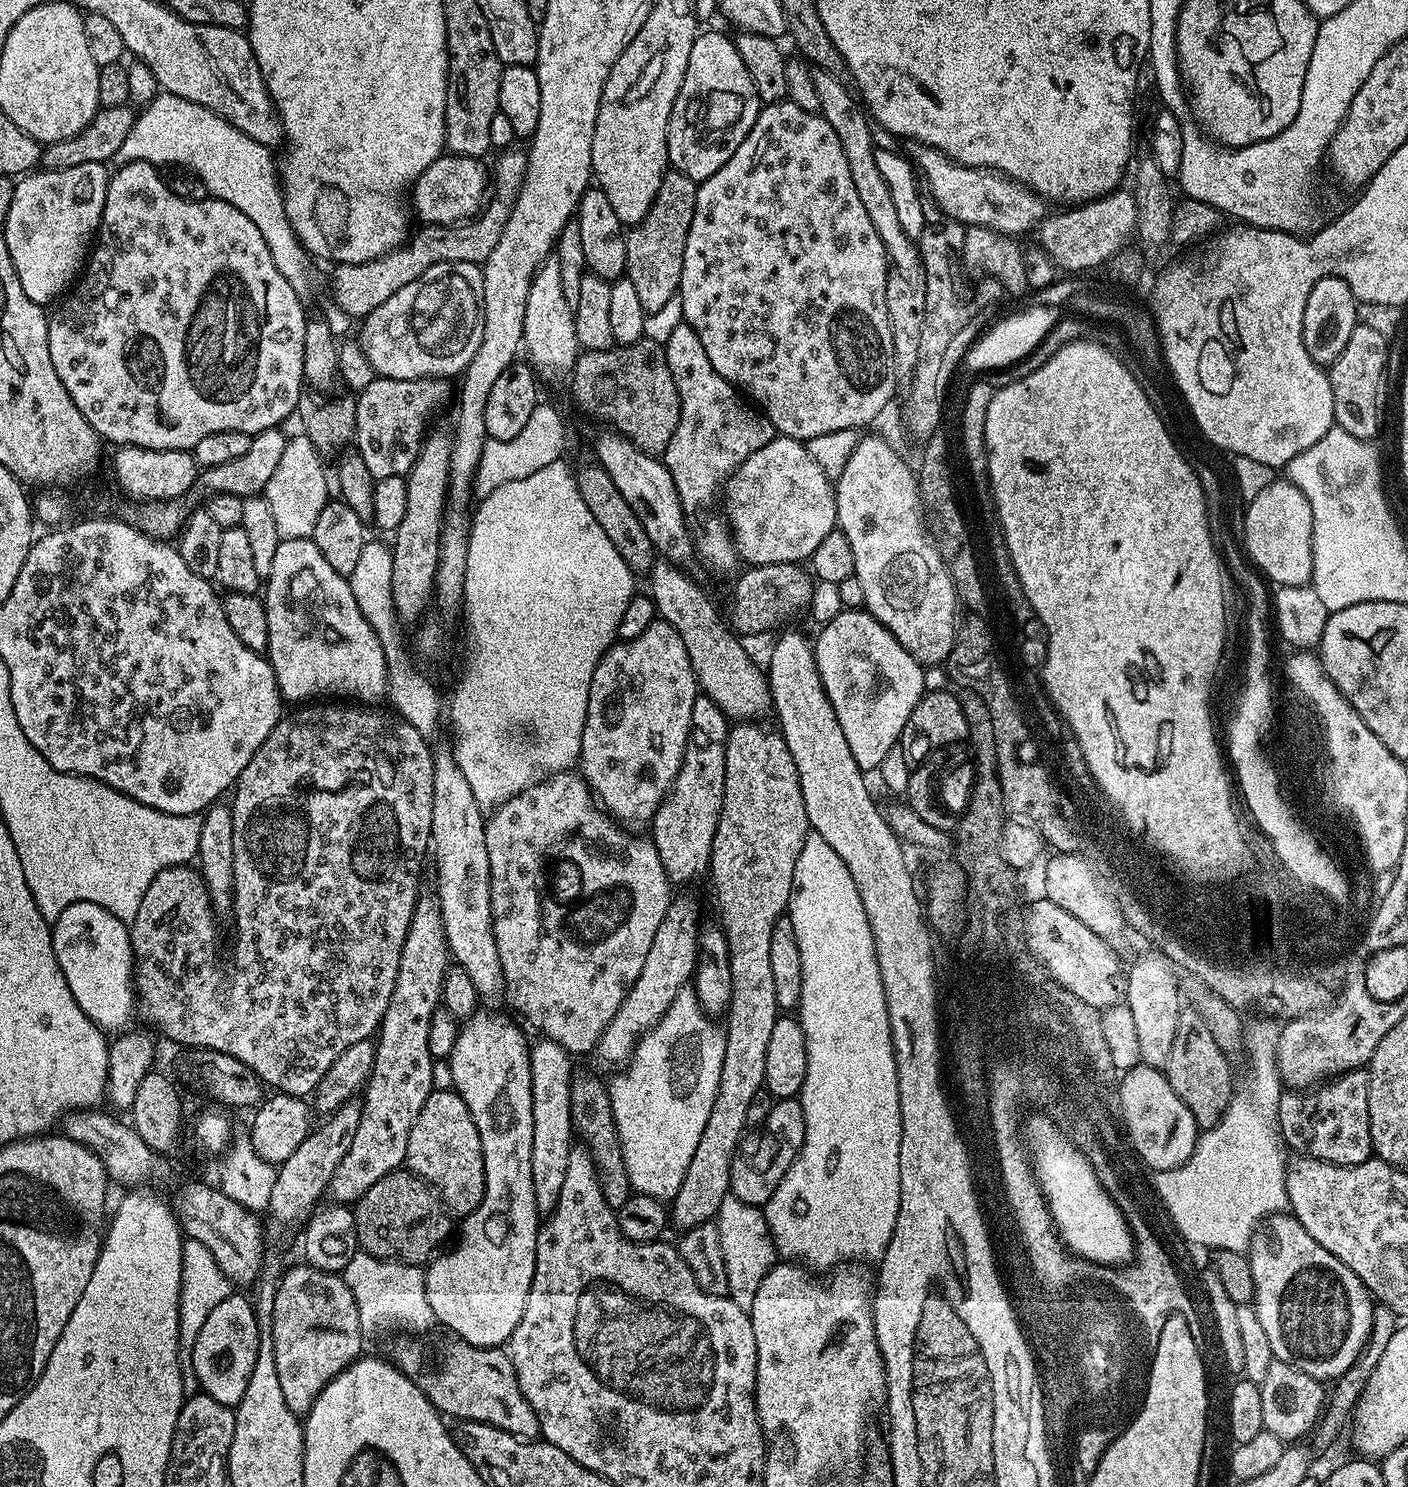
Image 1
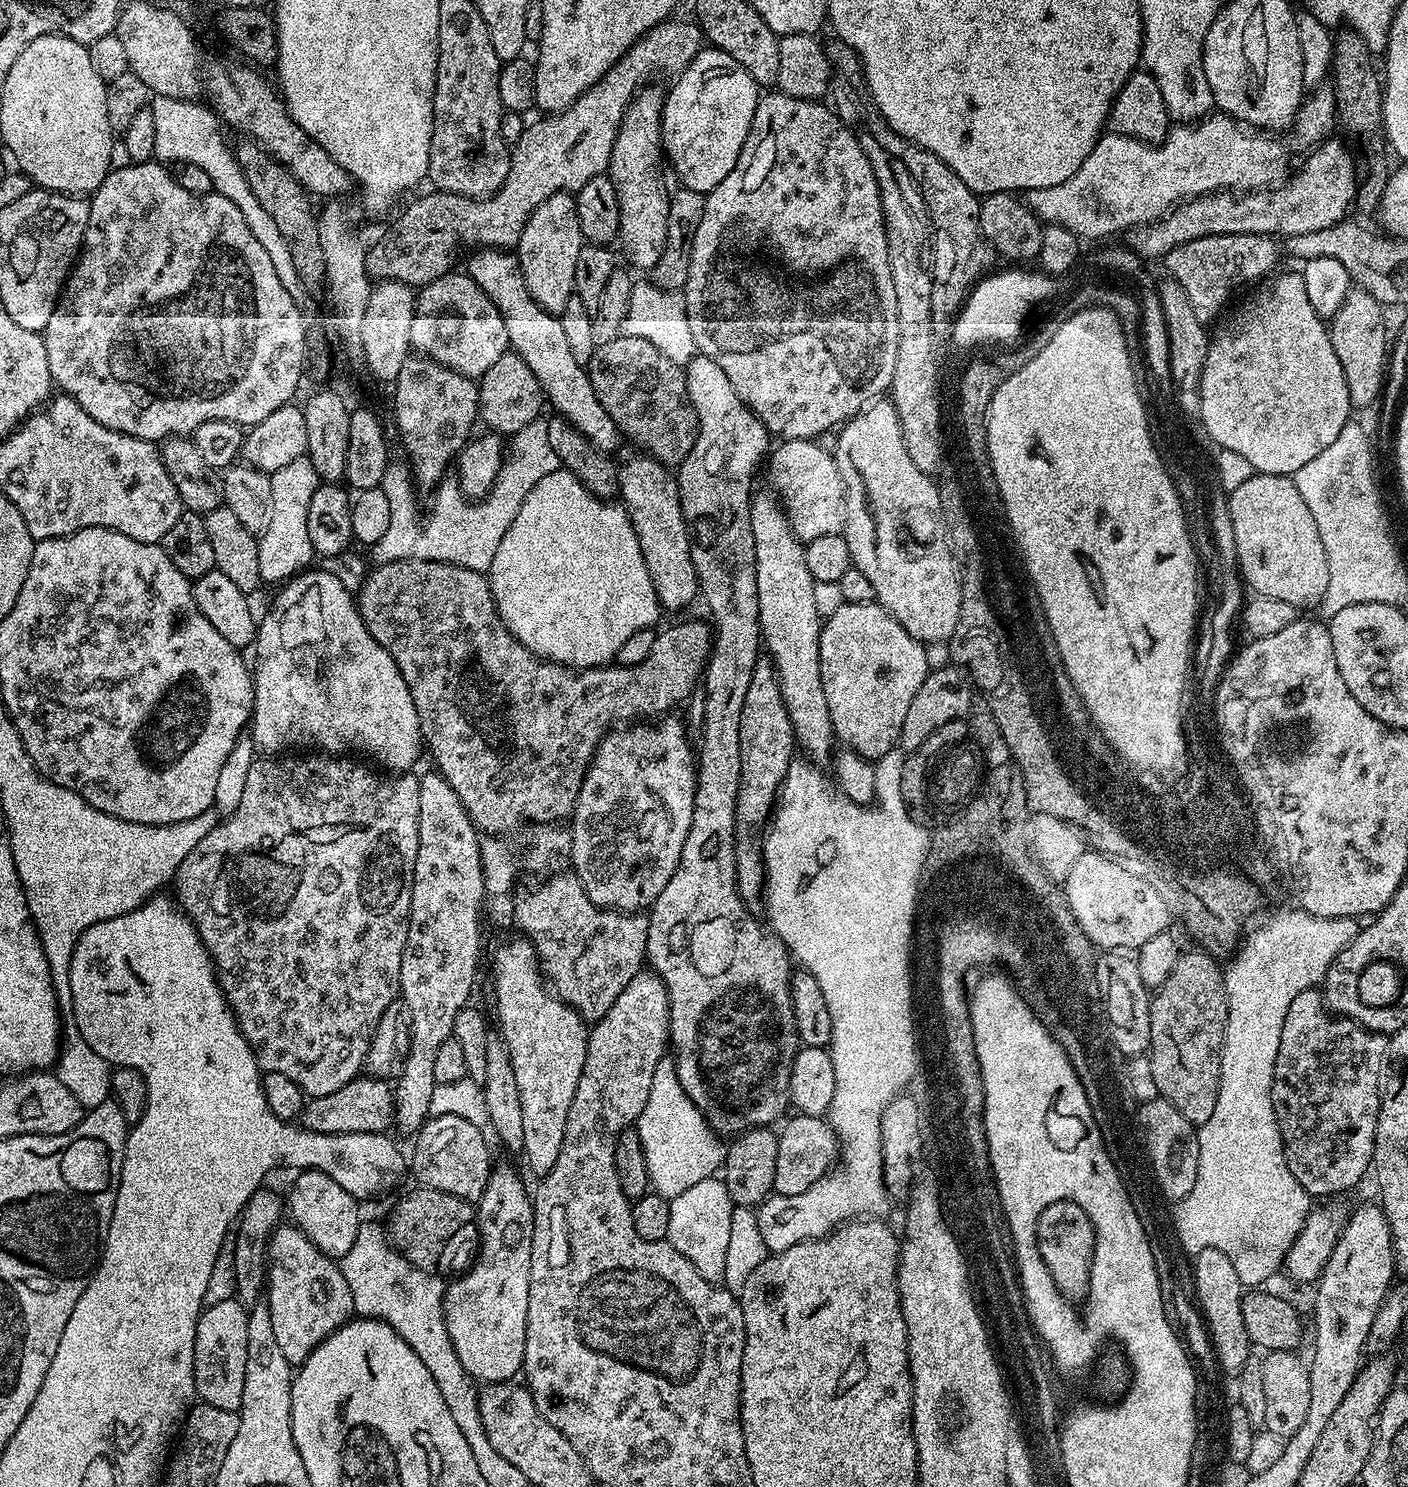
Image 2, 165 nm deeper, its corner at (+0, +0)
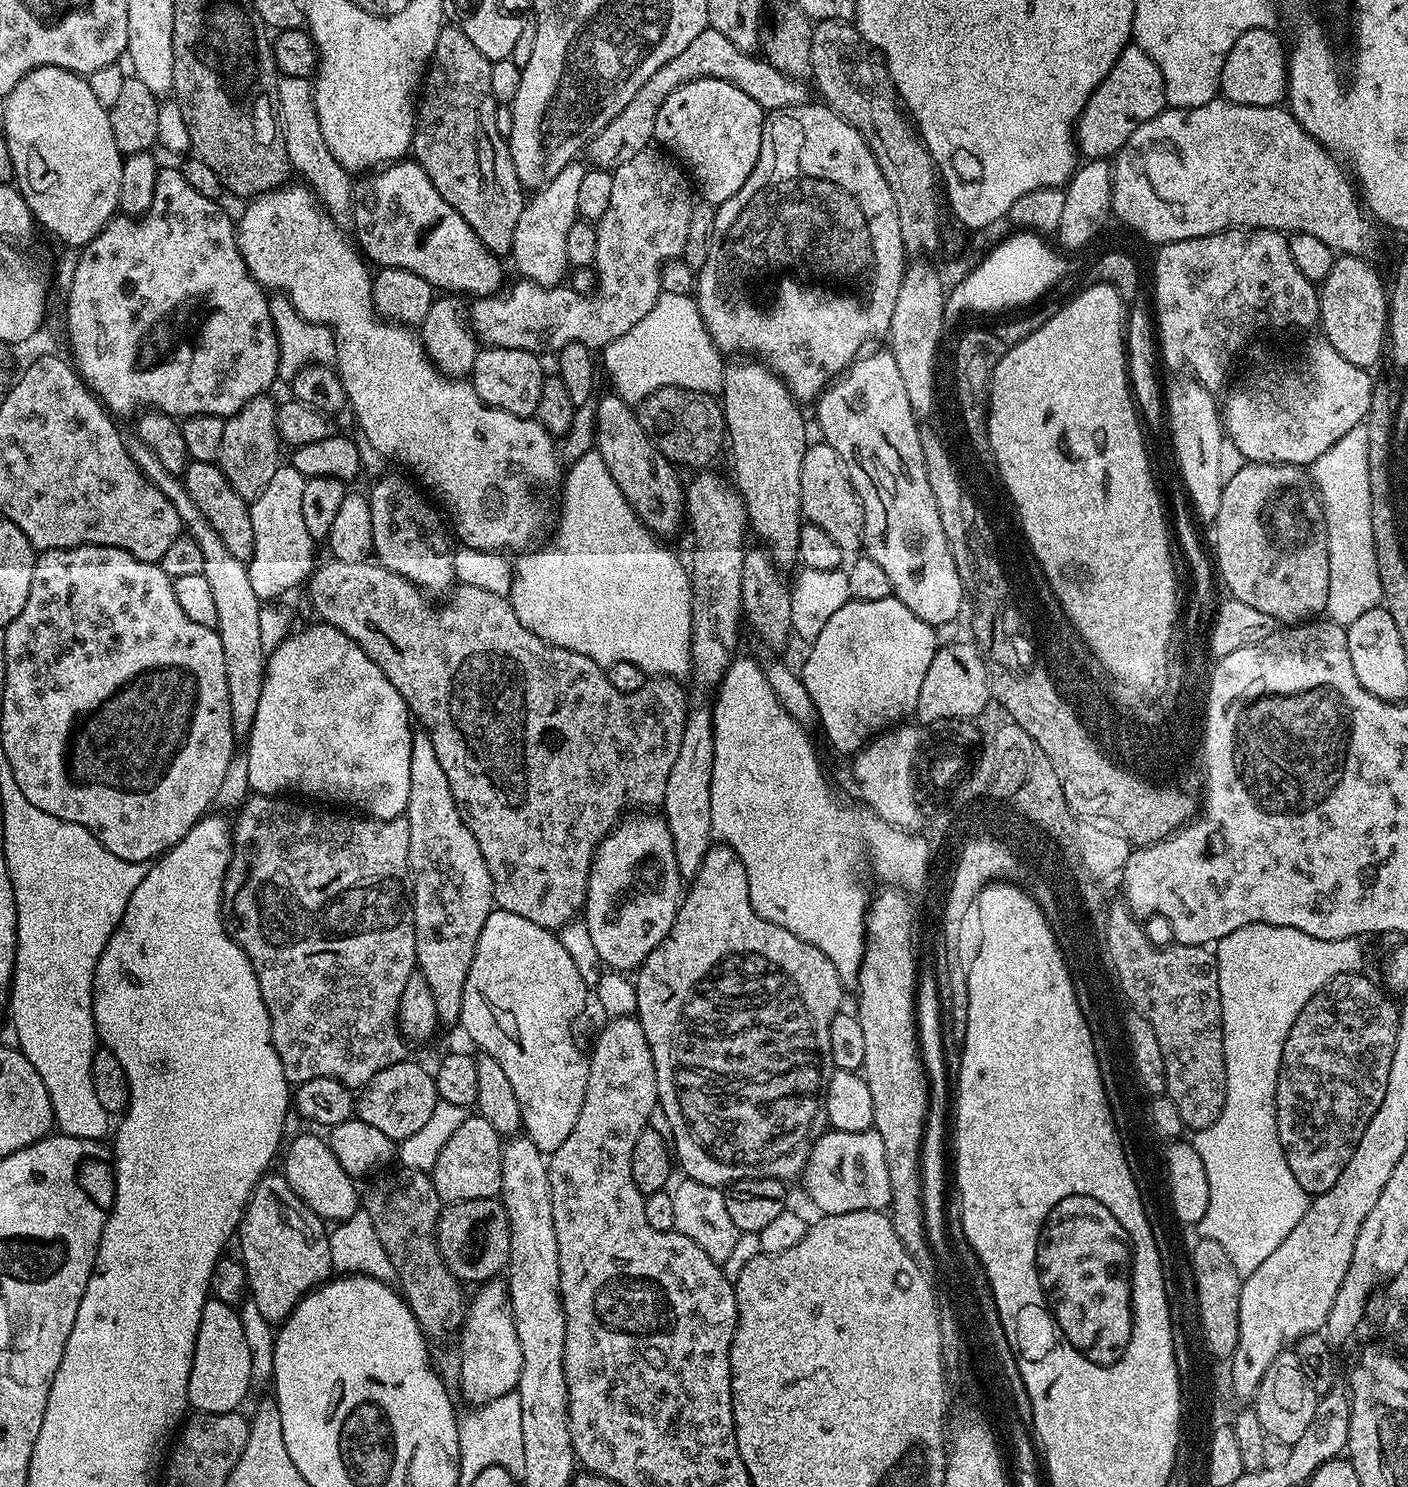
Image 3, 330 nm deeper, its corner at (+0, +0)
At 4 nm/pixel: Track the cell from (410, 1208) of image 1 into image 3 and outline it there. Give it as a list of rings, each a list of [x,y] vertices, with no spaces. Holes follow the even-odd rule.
[[[478,1198],[448,1204],[436,1223],[436,1248],[444,1265],[461,1282],[473,1280],[480,1286],[499,1277],[507,1269],[510,1258],[510,1218],[503,1203],[496,1198]]]

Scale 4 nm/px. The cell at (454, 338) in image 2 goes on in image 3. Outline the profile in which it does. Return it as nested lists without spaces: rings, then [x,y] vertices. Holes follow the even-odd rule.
[[[656,146],[643,148],[641,152],[634,154],[634,158],[630,158],[630,162],[622,162],[622,166],[612,172],[612,181],[614,186],[610,193],[610,206],[606,206],[606,214],[602,214],[596,224],[596,289],[583,296],[571,286],[543,288],[520,278],[512,289],[509,287],[503,294],[473,299],[470,304],[470,327],[481,345],[537,354],[559,354],[562,346],[570,342],[582,342],[582,346],[587,348],[603,350],[607,344],[614,342],[614,338],[622,338],[622,334],[626,334],[630,326],[638,326],[638,322],[642,322],[642,318],[650,314],[662,291],[660,271],[665,264],[679,261],[684,255],[686,236],[690,234],[694,188],[685,169],[671,155],[665,154]]]

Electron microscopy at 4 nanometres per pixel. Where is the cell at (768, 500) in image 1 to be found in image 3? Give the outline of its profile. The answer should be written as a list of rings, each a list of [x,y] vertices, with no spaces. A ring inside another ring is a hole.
[[[828,444],[809,447],[806,450],[806,458],[802,458],[802,510],[805,521],[814,526],[822,526],[822,530],[826,530],[826,534],[830,534],[834,542],[838,542],[845,554],[856,554],[861,551],[864,543],[864,506],[846,470],[846,462],[842,462],[842,458],[838,458],[838,450],[834,450]]]

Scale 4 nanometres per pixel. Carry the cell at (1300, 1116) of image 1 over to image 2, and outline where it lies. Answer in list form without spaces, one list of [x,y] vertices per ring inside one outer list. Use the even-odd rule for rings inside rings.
[[[1307,988],[1290,1002],[1290,1010],[1286,1010],[1286,1019],[1282,1021],[1282,1038],[1278,1038],[1278,1058],[1274,1062],[1274,1078],[1272,1079],[1272,1105],[1274,1114],[1278,1122],[1280,1137],[1284,1143],[1284,1157],[1286,1166],[1290,1166],[1290,1174],[1306,1190],[1309,1196],[1319,1198],[1326,1194],[1336,1196],[1339,1192],[1344,1192],[1347,1188],[1352,1188],[1364,1175],[1369,1175],[1372,1166],[1372,1151],[1374,1150],[1374,1138],[1376,1137],[1376,1127],[1378,1126],[1378,1114],[1380,1113],[1380,1093],[1382,1091],[1382,1081],[1386,1076],[1386,1061],[1388,1059],[1387,1035],[1372,1032],[1369,1028],[1364,1028],[1361,1024],[1355,1024],[1347,1016],[1338,1016],[1328,1011],[1324,997],[1316,988]]]

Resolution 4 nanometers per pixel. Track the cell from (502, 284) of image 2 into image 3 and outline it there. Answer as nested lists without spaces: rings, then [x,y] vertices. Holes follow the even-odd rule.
[[[415,159],[397,160],[357,179],[351,220],[356,227],[355,243],[373,265],[410,270],[444,294],[469,292],[469,297],[479,298],[497,295],[505,287],[501,257],[494,255],[470,230],[462,214],[434,190],[434,182],[426,178],[426,170]]]

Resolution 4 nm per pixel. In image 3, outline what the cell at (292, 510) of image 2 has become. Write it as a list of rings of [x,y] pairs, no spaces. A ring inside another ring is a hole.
[[[290,466],[274,470],[274,478],[256,500],[251,501],[254,522],[254,554],[247,561],[250,587],[262,602],[276,602],[311,577],[317,567],[317,545],[302,522],[302,486],[306,477]]]

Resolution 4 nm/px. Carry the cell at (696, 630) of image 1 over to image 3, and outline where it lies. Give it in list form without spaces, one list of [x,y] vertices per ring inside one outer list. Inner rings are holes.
[[[609,394],[596,400],[597,418],[595,432],[595,451],[602,454],[610,478],[618,482],[618,488],[630,502],[636,517],[657,537],[672,536],[680,528],[680,520],[685,519],[684,490],[676,477],[677,469],[669,464],[667,458],[656,449],[654,442],[642,430],[638,422],[636,408],[626,403],[621,396]]]

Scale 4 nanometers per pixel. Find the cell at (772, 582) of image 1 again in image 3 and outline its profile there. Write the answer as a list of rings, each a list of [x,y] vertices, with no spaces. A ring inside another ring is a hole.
[[[328,558],[323,564],[324,561],[313,571],[306,584],[308,596],[320,615],[317,617],[323,623],[342,630],[346,638],[362,646],[362,650],[372,659],[374,666],[378,666],[378,670],[382,670],[382,674],[390,678],[394,690],[402,694],[409,713],[415,721],[417,718],[420,722],[419,727],[427,732],[430,742],[434,742],[438,762],[446,774],[446,782],[450,782],[450,794],[454,794],[454,802],[460,808],[460,815],[464,817],[466,826],[474,834],[478,850],[482,850],[486,870],[490,870],[495,907],[510,910],[510,914],[530,918],[530,922],[553,930],[559,930],[564,924],[577,919],[578,913],[583,909],[584,899],[588,897],[588,875],[592,856],[601,840],[621,823],[625,815],[623,812],[627,808],[652,810],[655,809],[652,808],[655,804],[657,807],[664,803],[666,782],[669,781],[670,770],[678,759],[678,749],[682,746],[682,730],[686,726],[690,707],[690,701],[676,685],[679,683],[672,678],[652,678],[645,682],[642,690],[622,694],[622,690],[614,690],[614,686],[610,686],[607,671],[594,663],[589,656],[574,654],[574,650],[554,646],[538,638],[538,634],[526,630],[526,626],[518,622],[518,614],[514,614],[514,606],[508,596],[499,596],[482,590],[481,587],[460,584],[447,597],[449,600],[441,608],[435,608],[421,589],[406,578],[386,570],[378,562],[342,562]]]

